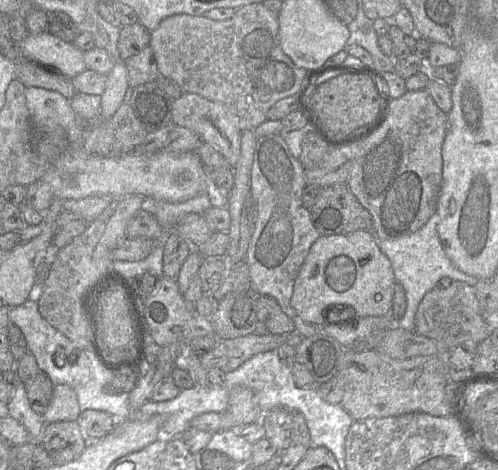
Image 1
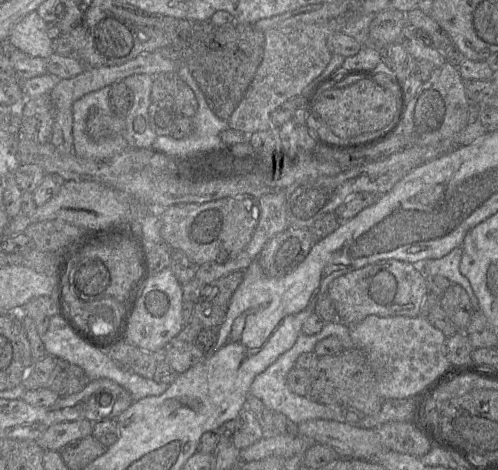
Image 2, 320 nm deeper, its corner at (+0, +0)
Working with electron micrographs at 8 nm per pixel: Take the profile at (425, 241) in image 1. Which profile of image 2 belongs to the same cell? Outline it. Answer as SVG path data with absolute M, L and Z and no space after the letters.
M457 247L442 258L420 260L413 263L413 265L425 278L426 276L441 275L446 277L452 284L462 286L469 296L474 311L479 310L480 305L470 281L460 272L461 257L462 248Z

